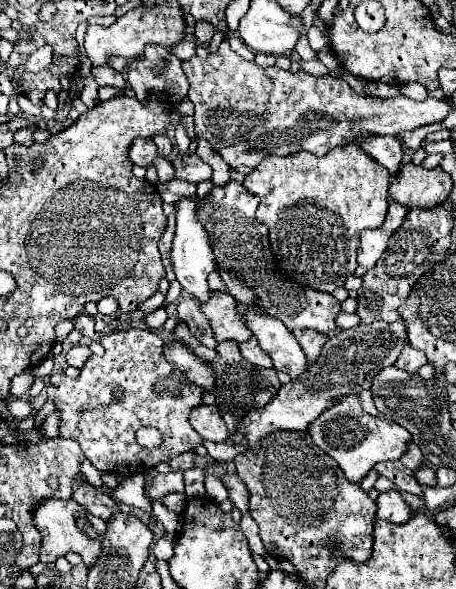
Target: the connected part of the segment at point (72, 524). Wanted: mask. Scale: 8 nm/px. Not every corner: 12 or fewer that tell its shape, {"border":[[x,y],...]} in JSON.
{"border":[[43,500],[41,562],[77,552],[91,568],[107,524],[75,500]]}

